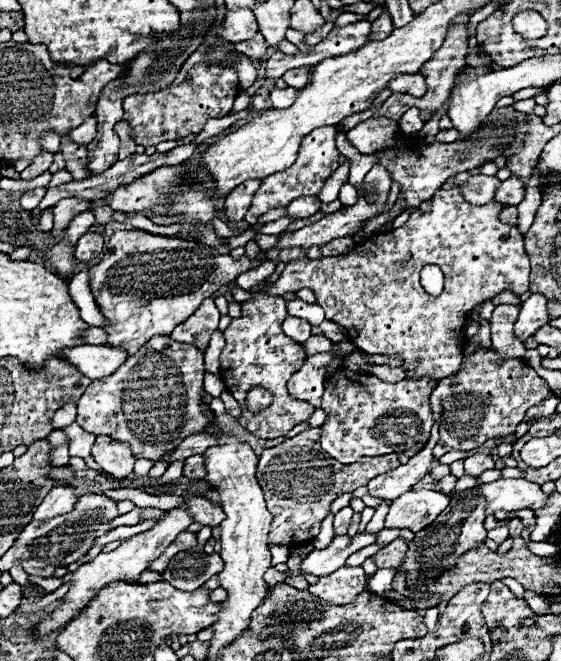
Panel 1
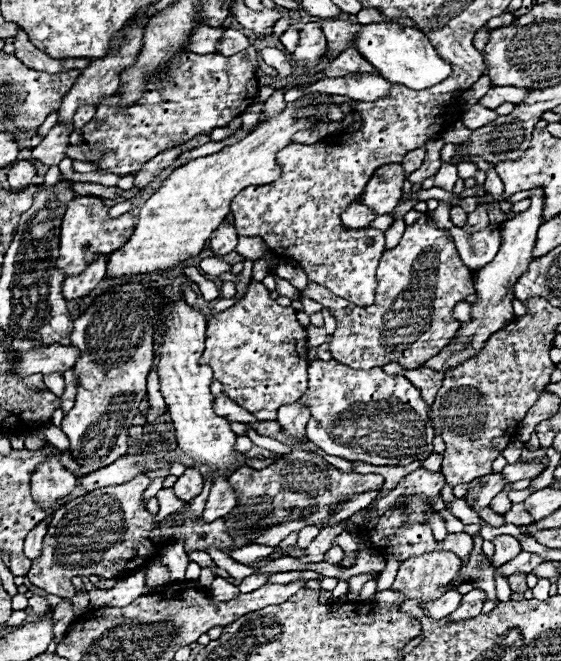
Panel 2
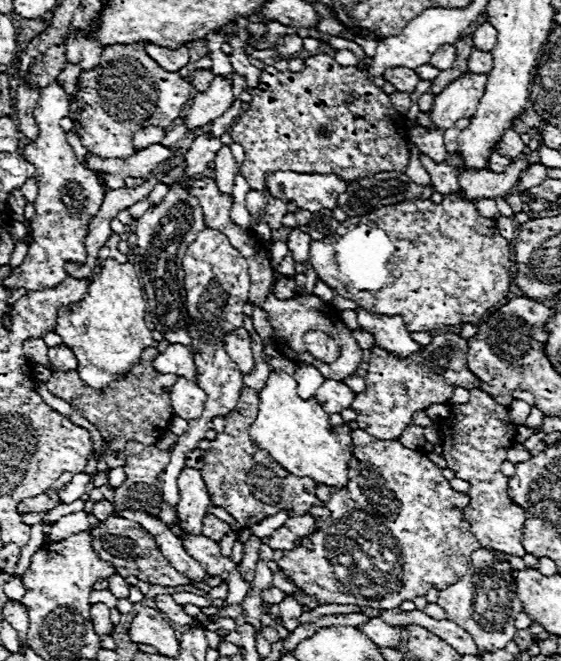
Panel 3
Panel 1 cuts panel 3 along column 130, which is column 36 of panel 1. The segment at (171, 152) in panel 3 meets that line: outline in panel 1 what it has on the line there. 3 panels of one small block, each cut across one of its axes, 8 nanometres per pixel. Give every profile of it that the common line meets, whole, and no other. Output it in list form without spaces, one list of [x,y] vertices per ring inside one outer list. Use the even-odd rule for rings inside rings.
[[[40,152],[40,156],[36,156],[36,160],[32,160],[32,164],[20,172],[20,178],[22,180],[32,180],[36,176],[40,176],[42,172],[46,172],[50,168],[54,160],[54,154],[52,152]]]

